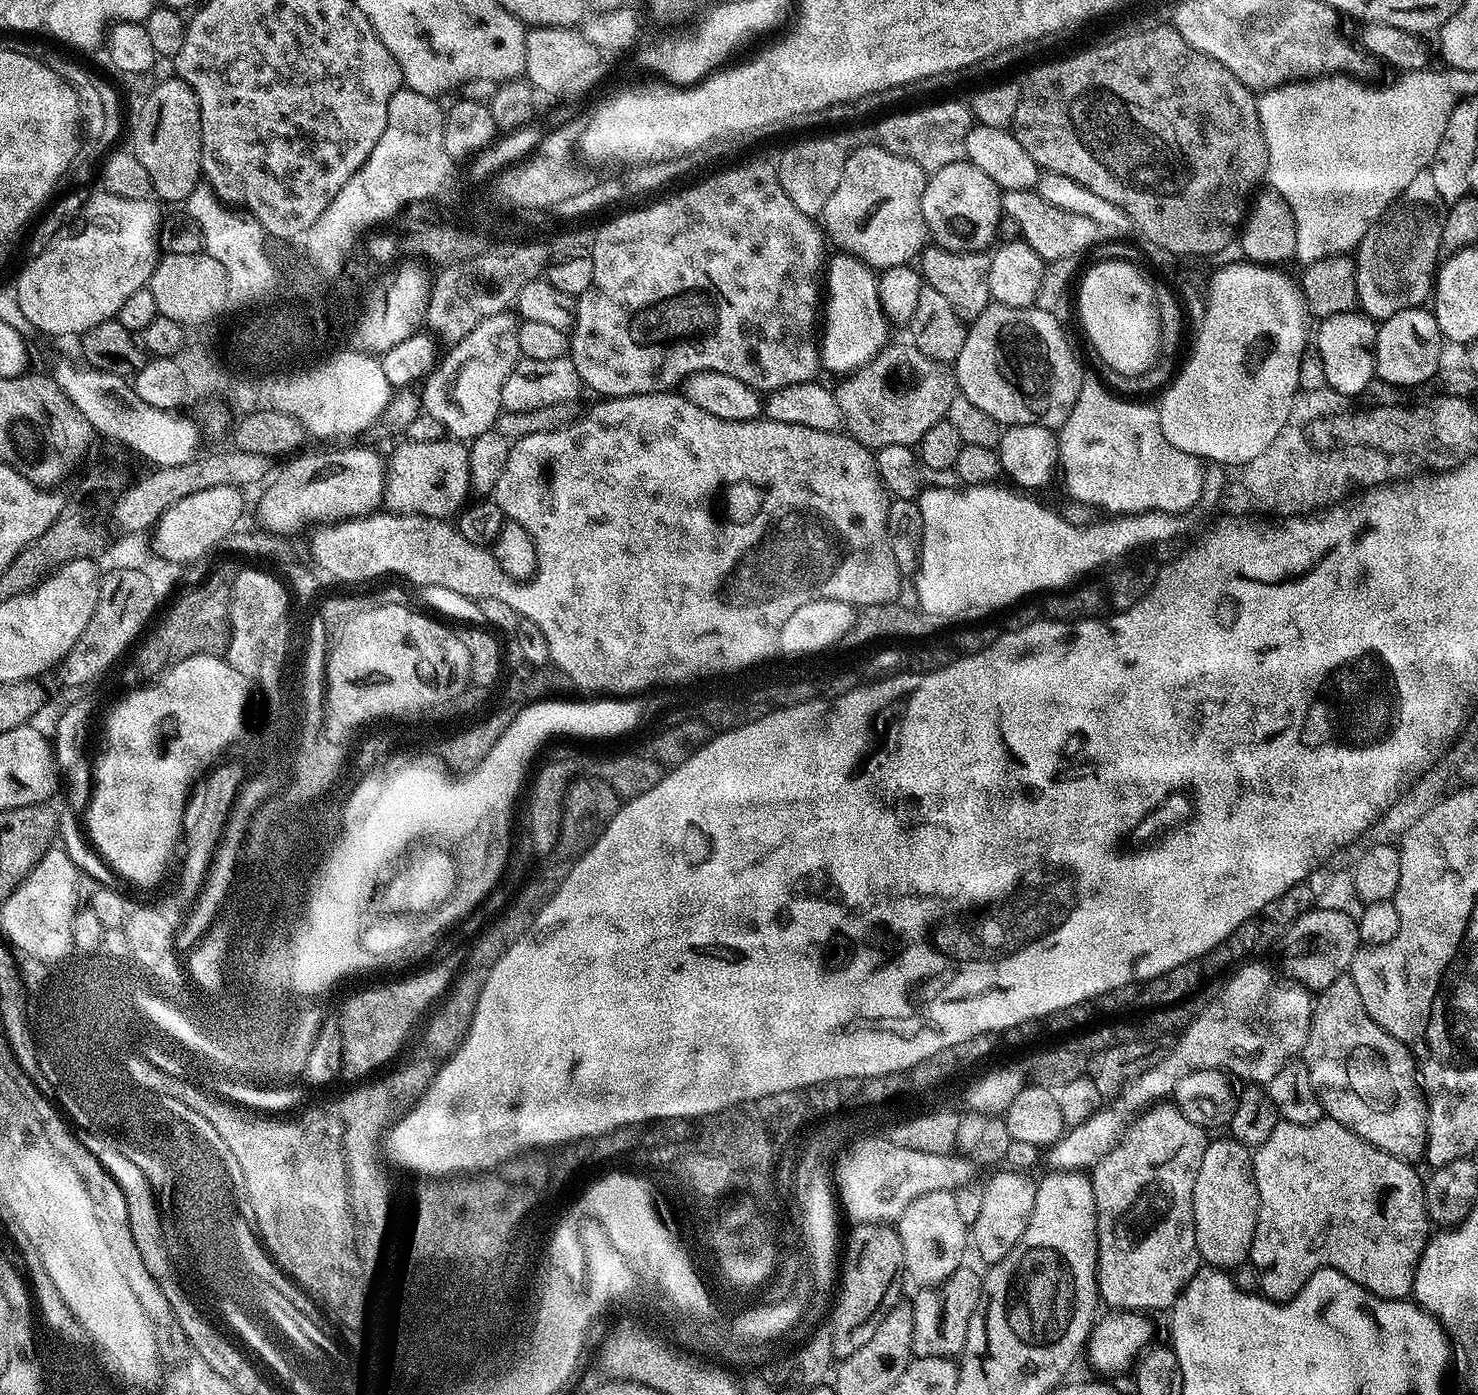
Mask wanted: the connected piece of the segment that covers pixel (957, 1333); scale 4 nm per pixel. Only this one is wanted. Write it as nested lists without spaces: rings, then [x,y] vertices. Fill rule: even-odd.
[[[961,1266],[954,1270],[941,1284],[924,1286],[910,1300],[914,1316],[912,1351],[917,1357],[945,1356],[956,1358],[963,1353],[966,1330],[970,1330],[970,1318],[980,1301],[982,1276],[978,1271]]]

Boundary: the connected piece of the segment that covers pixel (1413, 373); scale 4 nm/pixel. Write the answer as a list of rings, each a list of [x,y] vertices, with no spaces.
[[[1421,306],[1398,310],[1394,318],[1379,321],[1376,329],[1376,376],[1385,385],[1395,385],[1403,390],[1427,384],[1440,371],[1440,344],[1442,337],[1435,315]]]

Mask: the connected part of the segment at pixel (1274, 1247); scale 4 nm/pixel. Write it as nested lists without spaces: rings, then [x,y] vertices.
[[[1321,1118],[1318,1122],[1314,1122],[1310,1126],[1298,1126],[1297,1124],[1285,1124],[1283,1122],[1278,1122],[1274,1126],[1274,1130],[1270,1134],[1270,1138],[1266,1138],[1266,1142],[1262,1142],[1262,1146],[1252,1152],[1252,1179],[1256,1181],[1256,1189],[1258,1190],[1258,1222],[1254,1226],[1254,1238],[1252,1239],[1252,1250],[1250,1253],[1250,1263],[1256,1274],[1256,1283],[1258,1285],[1259,1291],[1262,1293],[1264,1299],[1275,1300],[1277,1302],[1283,1302],[1286,1300],[1291,1300],[1293,1296],[1296,1296],[1302,1290],[1302,1286],[1306,1286],[1308,1279],[1312,1277],[1318,1270],[1323,1268],[1333,1268],[1338,1270],[1346,1278],[1353,1280],[1358,1286],[1362,1286],[1370,1294],[1374,1294],[1378,1298],[1383,1300],[1406,1300],[1412,1295],[1412,1279],[1416,1273],[1416,1263],[1420,1257],[1420,1251],[1424,1249],[1424,1245],[1429,1243],[1430,1240],[1430,1221],[1428,1218],[1428,1211],[1426,1210],[1426,1202],[1424,1201],[1424,1180],[1422,1176],[1419,1176],[1415,1172],[1413,1165],[1407,1160],[1399,1160],[1394,1158],[1390,1154],[1386,1154],[1382,1150],[1375,1148],[1373,1144],[1367,1144],[1358,1134],[1354,1134],[1350,1128],[1342,1126],[1336,1120],[1329,1120],[1327,1118]]]

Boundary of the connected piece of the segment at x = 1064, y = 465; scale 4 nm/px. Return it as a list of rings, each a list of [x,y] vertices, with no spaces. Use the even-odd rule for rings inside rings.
[[[1086,378],[1080,383],[1078,390],[1078,398],[1074,402],[1074,406],[1070,410],[1070,414],[1066,418],[1066,422],[1058,430],[1058,468],[1064,472],[1064,488],[1069,492],[1071,499],[1084,505],[1089,505],[1093,509],[1099,510],[1104,514],[1115,514],[1117,516],[1134,515],[1138,512],[1169,512],[1180,514],[1185,505],[1192,503],[1192,500],[1198,498],[1198,494],[1202,490],[1202,466],[1199,456],[1191,456],[1182,450],[1178,450],[1174,446],[1170,446],[1170,442],[1166,442],[1166,438],[1160,429],[1160,413],[1155,407],[1152,408],[1148,404],[1135,404],[1137,401],[1132,398],[1121,398],[1119,395],[1113,394],[1099,379],[1092,380]]]

